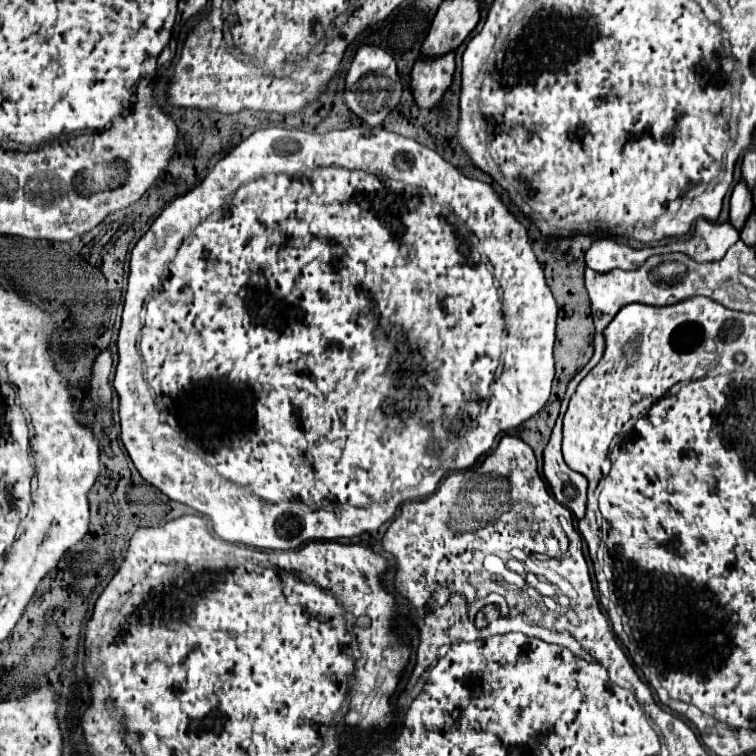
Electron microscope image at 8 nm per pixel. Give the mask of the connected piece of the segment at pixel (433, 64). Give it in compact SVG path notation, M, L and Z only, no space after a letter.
M447 53L445 57L437 59L417 59L411 71L411 93L415 105L421 109L437 107L451 85L453 71L455 71L453 53Z

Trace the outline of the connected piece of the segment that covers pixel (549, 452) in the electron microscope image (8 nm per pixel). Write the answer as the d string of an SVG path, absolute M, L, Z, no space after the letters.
M561 419L557 421L551 441L547 449L543 451L543 473L547 483L551 485L551 491L555 499L573 511L577 519L585 515L585 503L587 503L587 481L581 473L569 469L561 455Z

